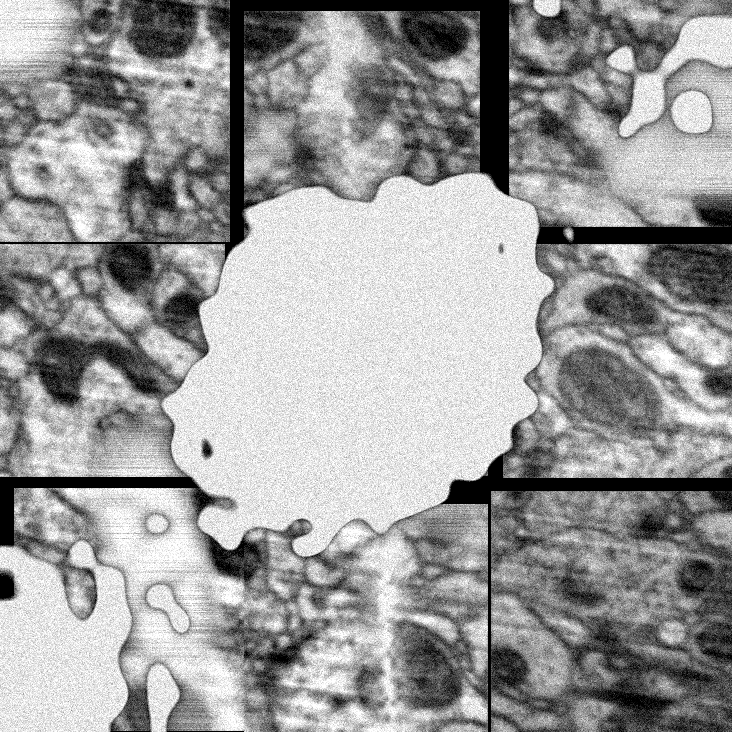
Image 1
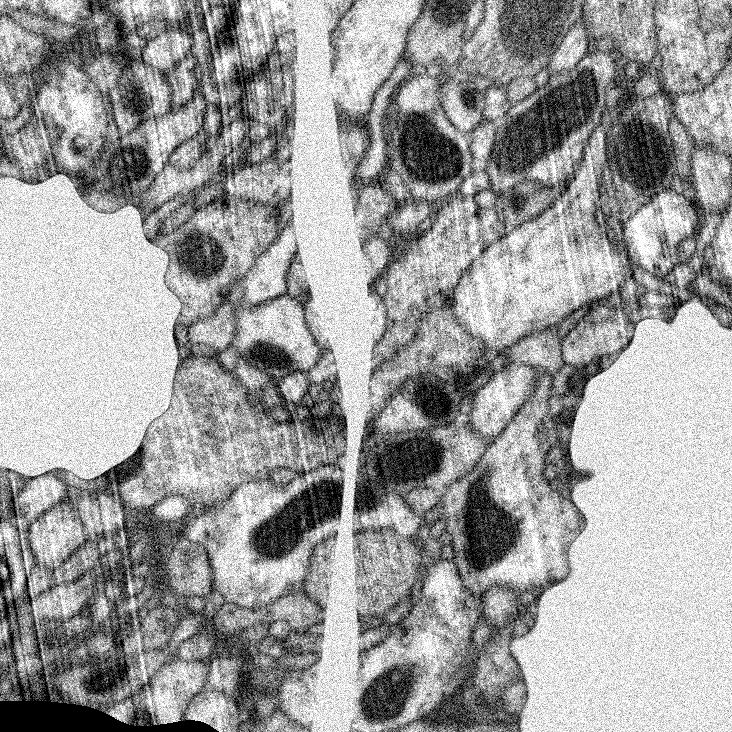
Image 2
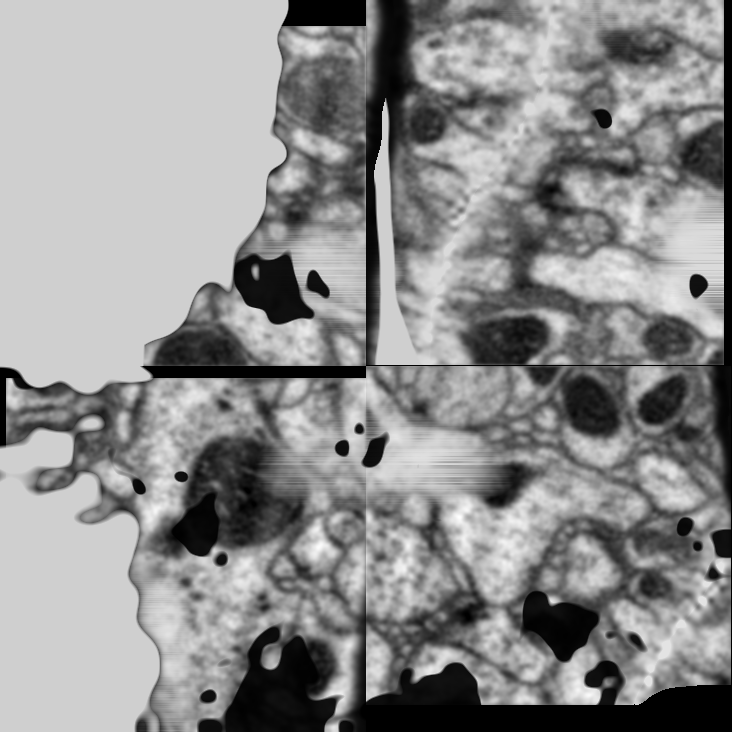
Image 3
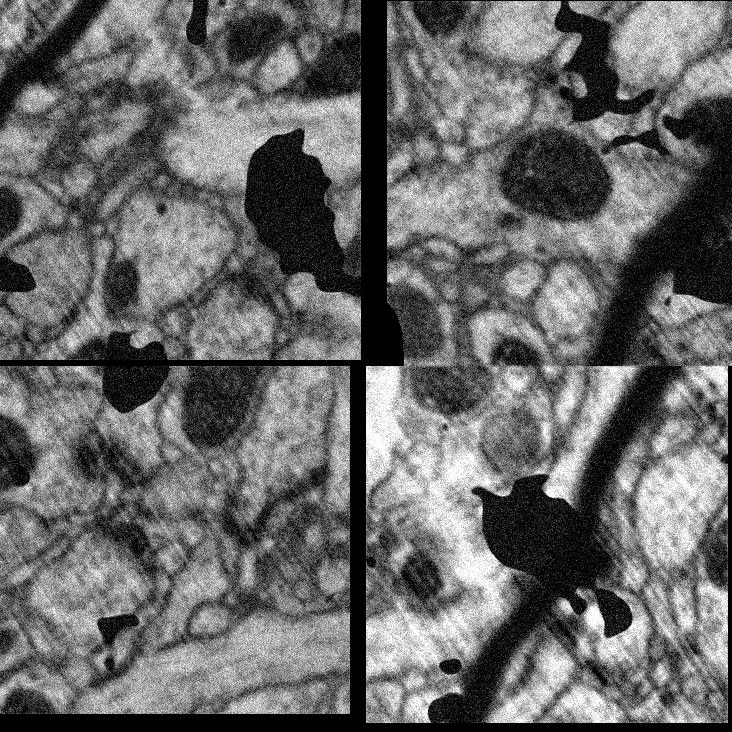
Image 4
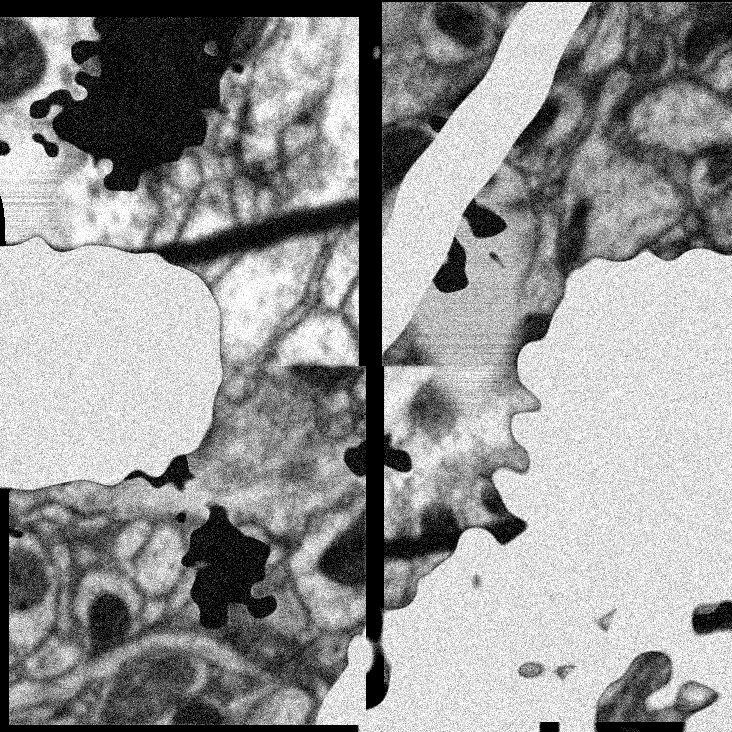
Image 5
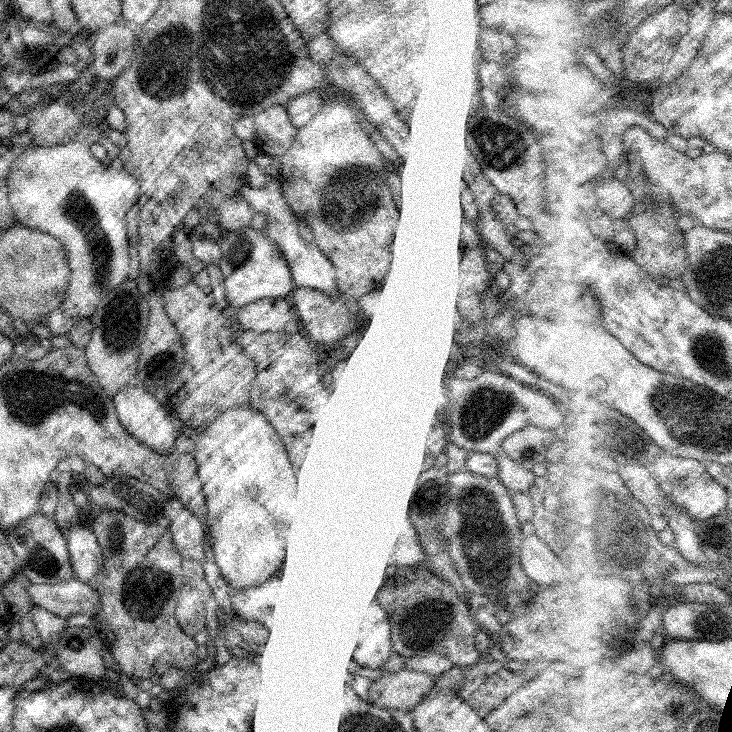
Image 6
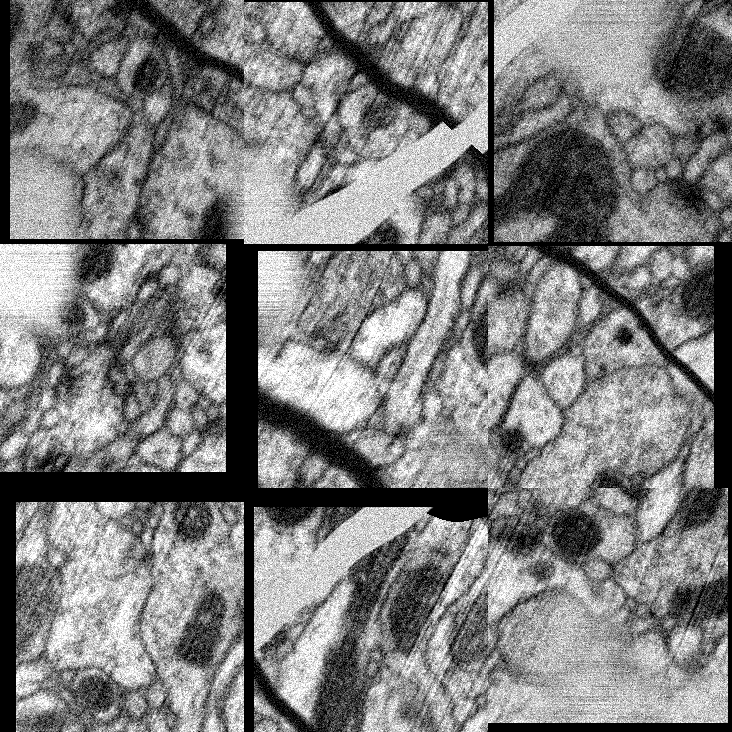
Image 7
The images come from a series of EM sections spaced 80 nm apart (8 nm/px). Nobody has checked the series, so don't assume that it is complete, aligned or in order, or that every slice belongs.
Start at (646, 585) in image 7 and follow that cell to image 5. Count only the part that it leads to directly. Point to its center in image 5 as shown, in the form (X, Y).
(610, 208)

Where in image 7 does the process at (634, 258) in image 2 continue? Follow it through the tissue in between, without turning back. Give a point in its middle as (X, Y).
(393, 325)

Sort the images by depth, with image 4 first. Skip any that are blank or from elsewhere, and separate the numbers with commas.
4, 5, 3, 2, 6, 1, 7

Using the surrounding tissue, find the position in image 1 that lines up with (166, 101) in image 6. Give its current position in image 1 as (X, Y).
(165, 58)

